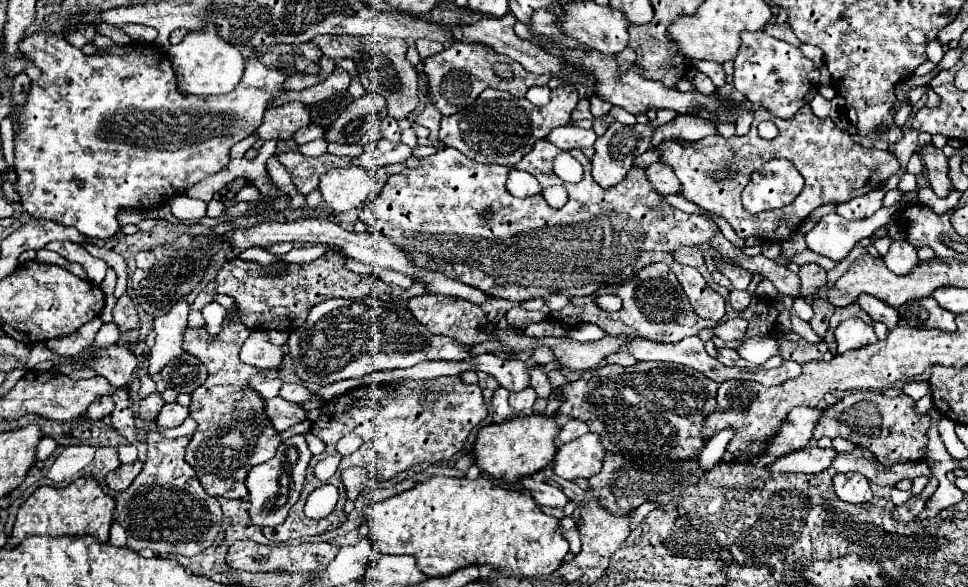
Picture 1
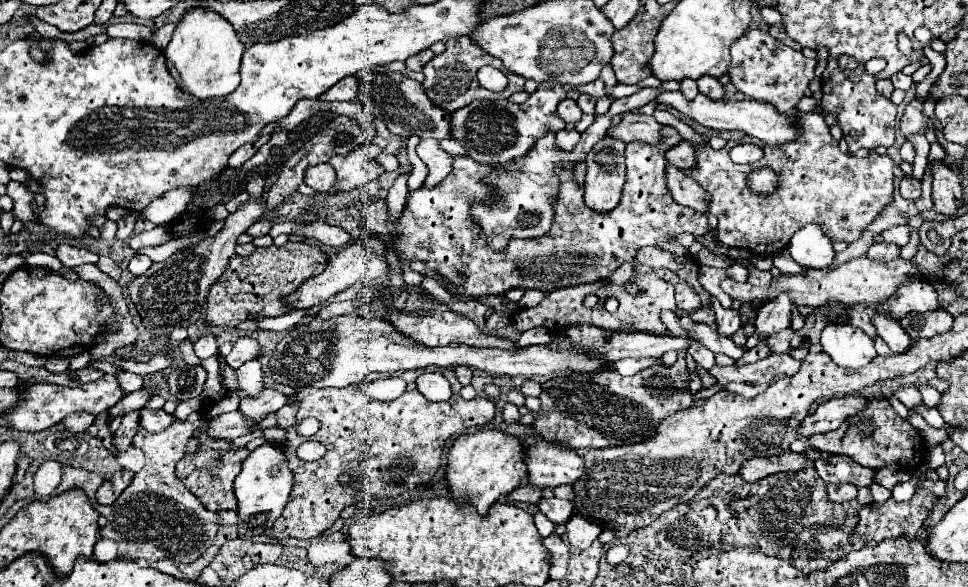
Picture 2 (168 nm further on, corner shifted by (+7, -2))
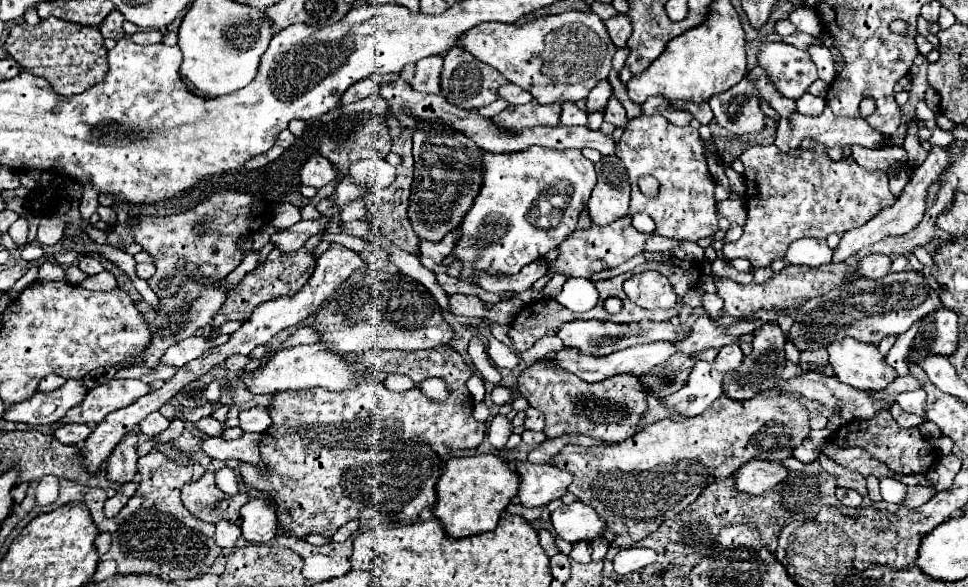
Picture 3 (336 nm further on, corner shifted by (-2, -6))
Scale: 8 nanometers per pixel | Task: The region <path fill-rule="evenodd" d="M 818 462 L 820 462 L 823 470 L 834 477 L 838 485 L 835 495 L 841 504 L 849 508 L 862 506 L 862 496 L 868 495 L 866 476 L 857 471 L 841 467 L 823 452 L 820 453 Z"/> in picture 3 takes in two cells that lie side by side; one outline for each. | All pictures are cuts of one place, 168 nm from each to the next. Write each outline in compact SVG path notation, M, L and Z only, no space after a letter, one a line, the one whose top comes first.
M820 453L818 462L827 473L834 477L838 487L854 489L861 496L868 495L866 476L861 473L841 467L837 462L833 462L825 453Z
M838 487L835 495L842 505L845 505L849 508L862 506L863 497L858 493L858 491L854 491L854 489Z

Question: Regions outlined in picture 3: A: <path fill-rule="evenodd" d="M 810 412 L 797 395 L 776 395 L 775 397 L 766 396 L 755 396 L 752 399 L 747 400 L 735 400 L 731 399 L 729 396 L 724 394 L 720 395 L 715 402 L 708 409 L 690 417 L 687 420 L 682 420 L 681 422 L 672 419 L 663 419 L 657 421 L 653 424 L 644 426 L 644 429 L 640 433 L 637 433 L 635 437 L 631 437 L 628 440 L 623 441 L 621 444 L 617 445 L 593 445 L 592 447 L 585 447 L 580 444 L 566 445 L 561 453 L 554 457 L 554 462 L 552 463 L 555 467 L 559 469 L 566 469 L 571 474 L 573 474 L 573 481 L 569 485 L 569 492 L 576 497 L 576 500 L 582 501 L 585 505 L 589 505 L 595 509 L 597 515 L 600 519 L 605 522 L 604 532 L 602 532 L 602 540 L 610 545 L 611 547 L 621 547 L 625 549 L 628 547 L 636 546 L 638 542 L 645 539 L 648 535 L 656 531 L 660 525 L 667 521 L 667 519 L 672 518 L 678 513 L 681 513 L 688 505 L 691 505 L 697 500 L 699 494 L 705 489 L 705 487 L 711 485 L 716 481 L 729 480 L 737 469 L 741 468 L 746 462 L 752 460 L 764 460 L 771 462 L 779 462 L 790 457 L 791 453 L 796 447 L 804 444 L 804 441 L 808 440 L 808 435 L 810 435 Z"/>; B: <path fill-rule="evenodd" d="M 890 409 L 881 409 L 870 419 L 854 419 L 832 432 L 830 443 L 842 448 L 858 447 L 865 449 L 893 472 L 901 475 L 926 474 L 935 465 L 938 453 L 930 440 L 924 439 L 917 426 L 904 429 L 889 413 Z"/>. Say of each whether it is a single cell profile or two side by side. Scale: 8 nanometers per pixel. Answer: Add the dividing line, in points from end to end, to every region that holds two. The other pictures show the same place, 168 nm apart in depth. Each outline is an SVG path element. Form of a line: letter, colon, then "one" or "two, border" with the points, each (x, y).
A: one
B: one

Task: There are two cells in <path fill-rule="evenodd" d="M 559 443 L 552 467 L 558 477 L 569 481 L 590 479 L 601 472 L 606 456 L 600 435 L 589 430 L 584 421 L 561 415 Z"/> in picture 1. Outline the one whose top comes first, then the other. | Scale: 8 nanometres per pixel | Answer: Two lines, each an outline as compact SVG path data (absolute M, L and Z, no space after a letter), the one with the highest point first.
M561 415L561 417L559 417L559 424L561 427L557 440L559 444L574 441L574 439L578 439L578 437L590 431L589 426L585 424L584 421L571 418L571 416Z
M590 430L574 441L559 444L552 467L558 477L569 481L590 479L601 472L607 452L600 435Z

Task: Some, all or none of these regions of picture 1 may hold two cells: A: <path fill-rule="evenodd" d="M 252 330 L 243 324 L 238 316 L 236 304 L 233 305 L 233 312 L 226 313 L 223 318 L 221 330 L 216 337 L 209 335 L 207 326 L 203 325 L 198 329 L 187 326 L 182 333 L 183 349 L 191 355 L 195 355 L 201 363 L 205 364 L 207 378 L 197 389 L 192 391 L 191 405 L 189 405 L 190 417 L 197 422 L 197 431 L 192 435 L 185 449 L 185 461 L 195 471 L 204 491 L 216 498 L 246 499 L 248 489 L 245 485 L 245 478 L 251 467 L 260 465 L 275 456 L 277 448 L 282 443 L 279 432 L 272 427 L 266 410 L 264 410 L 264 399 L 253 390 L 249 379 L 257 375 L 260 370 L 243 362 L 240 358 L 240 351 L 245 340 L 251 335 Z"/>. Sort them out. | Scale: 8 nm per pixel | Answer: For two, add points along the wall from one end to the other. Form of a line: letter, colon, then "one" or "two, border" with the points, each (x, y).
A: one

